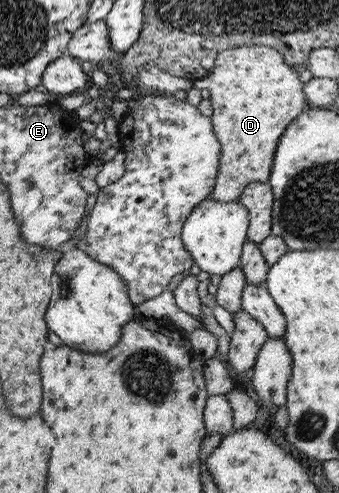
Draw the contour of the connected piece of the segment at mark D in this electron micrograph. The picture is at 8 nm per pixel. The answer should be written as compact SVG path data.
M242 46L219 51L215 57L210 77L194 80L191 87L209 91L212 112L211 129L220 144L219 166L215 184L211 190L213 201L233 201L238 199L244 187L255 181L266 183L270 174L273 156L283 130L308 107L297 73L293 73L285 63L281 53L266 46Z

